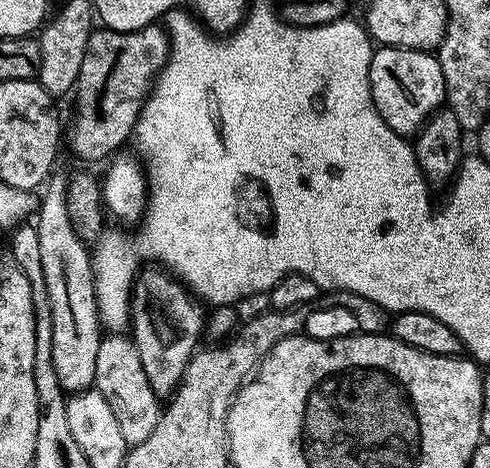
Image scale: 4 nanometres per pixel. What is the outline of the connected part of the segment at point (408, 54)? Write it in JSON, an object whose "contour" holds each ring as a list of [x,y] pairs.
{"contour":[[[377,46],[370,61],[370,89],[372,100],[386,125],[394,133],[415,136],[424,122],[441,110],[445,102],[442,65],[435,54],[405,47]]]}

